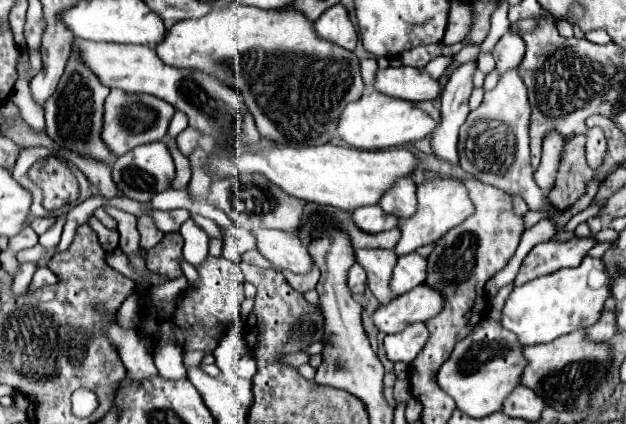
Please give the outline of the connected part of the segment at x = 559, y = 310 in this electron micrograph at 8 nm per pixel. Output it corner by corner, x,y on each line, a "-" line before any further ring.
586,256
576,268
562,268
544,278
534,278
522,286
516,286
502,308
500,326
514,332
520,344
552,342
558,336
592,326
600,318
608,296
610,276
602,260

